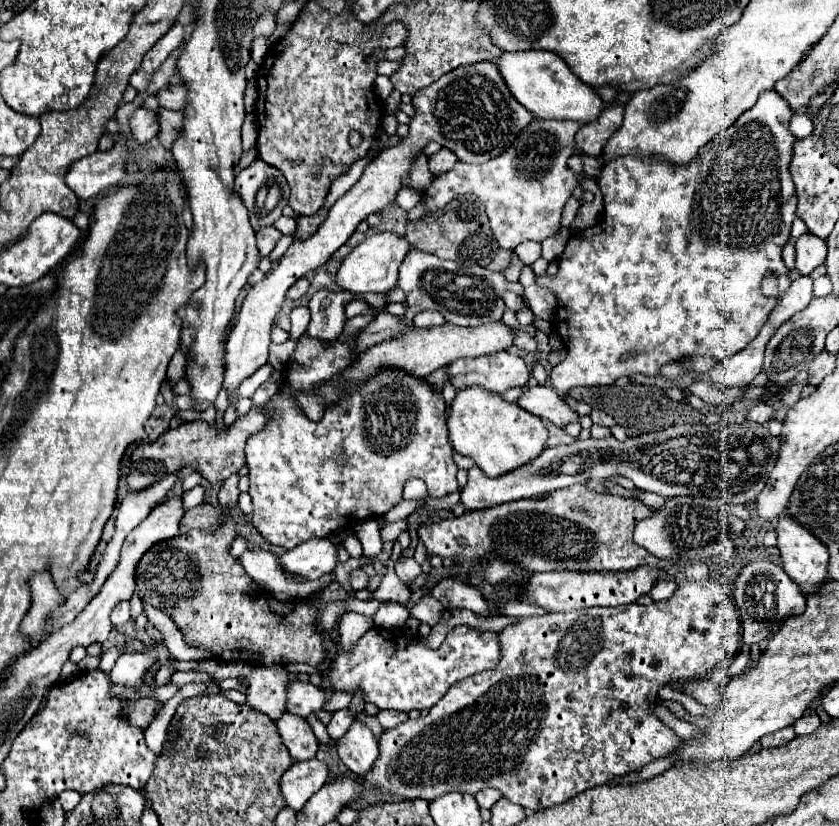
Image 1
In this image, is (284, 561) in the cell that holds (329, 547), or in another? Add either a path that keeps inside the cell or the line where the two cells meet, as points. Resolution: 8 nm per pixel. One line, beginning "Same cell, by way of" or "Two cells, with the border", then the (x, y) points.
Same cell, by way of (303, 563)

